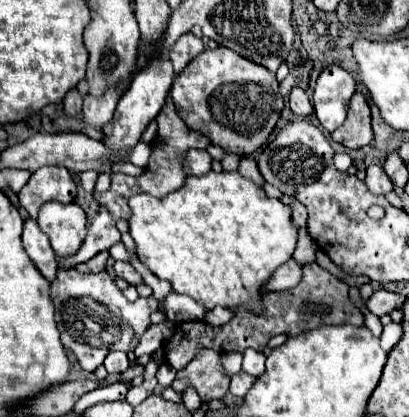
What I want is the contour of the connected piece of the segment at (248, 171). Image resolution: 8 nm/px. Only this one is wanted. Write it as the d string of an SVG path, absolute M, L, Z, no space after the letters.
M241 157L241 161L239 161L239 173L241 173L243 177L251 179L253 183L257 183L259 187L265 183L263 177L261 177L261 173L259 173L259 169L257 169L257 163L255 163L253 157Z

